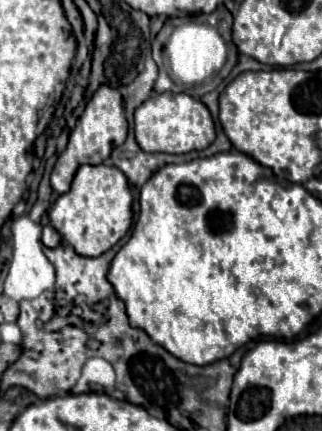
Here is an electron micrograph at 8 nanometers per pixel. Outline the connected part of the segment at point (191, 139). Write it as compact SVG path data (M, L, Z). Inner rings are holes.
M156 93L134 113L134 131L138 145L148 153L188 153L206 149L214 137L214 121L208 107L186 93Z

